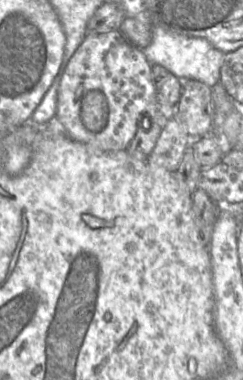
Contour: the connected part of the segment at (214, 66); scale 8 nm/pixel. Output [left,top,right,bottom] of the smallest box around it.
[142,26,225,87]

